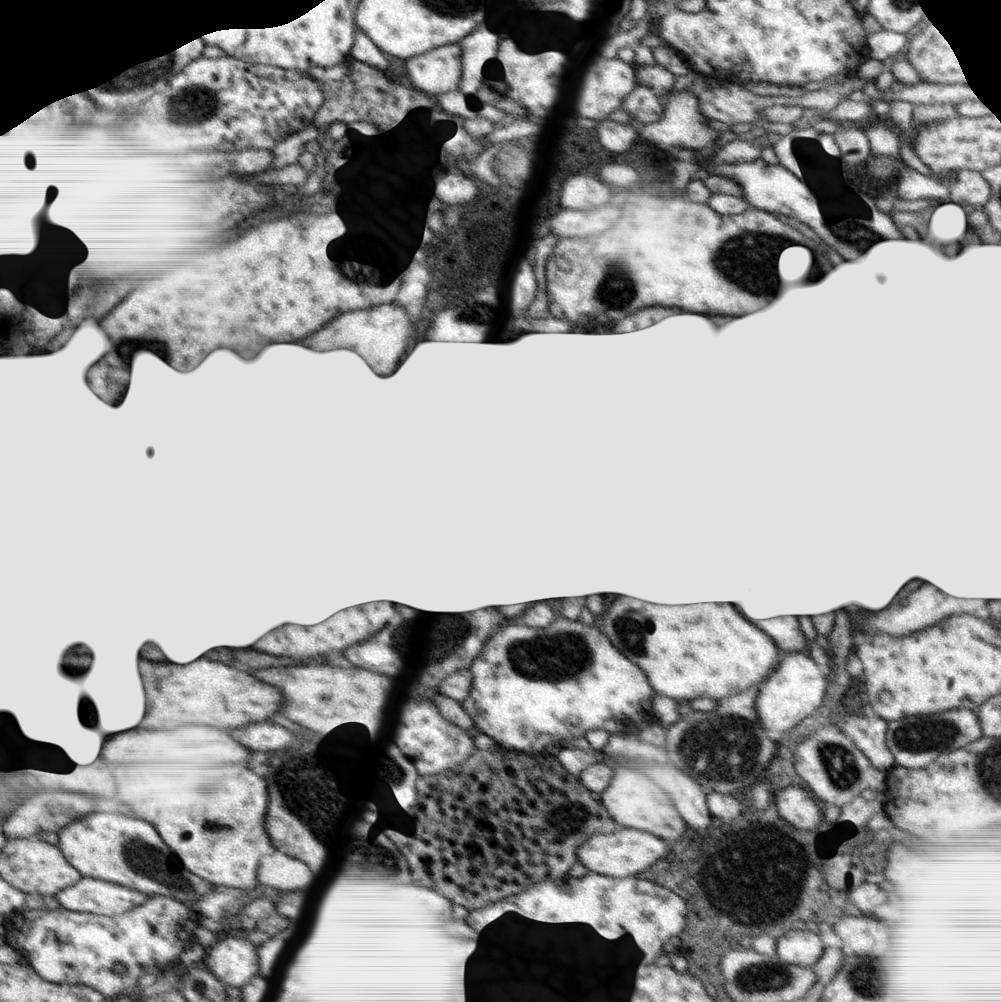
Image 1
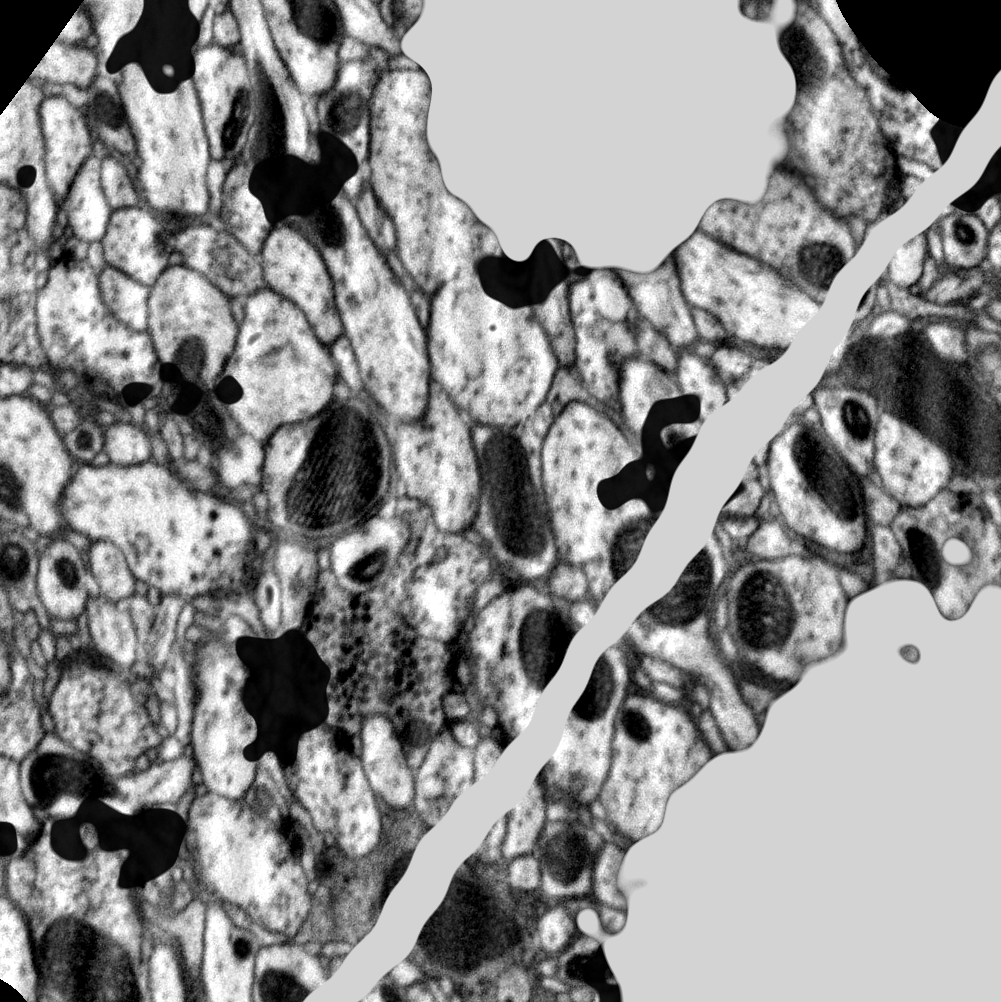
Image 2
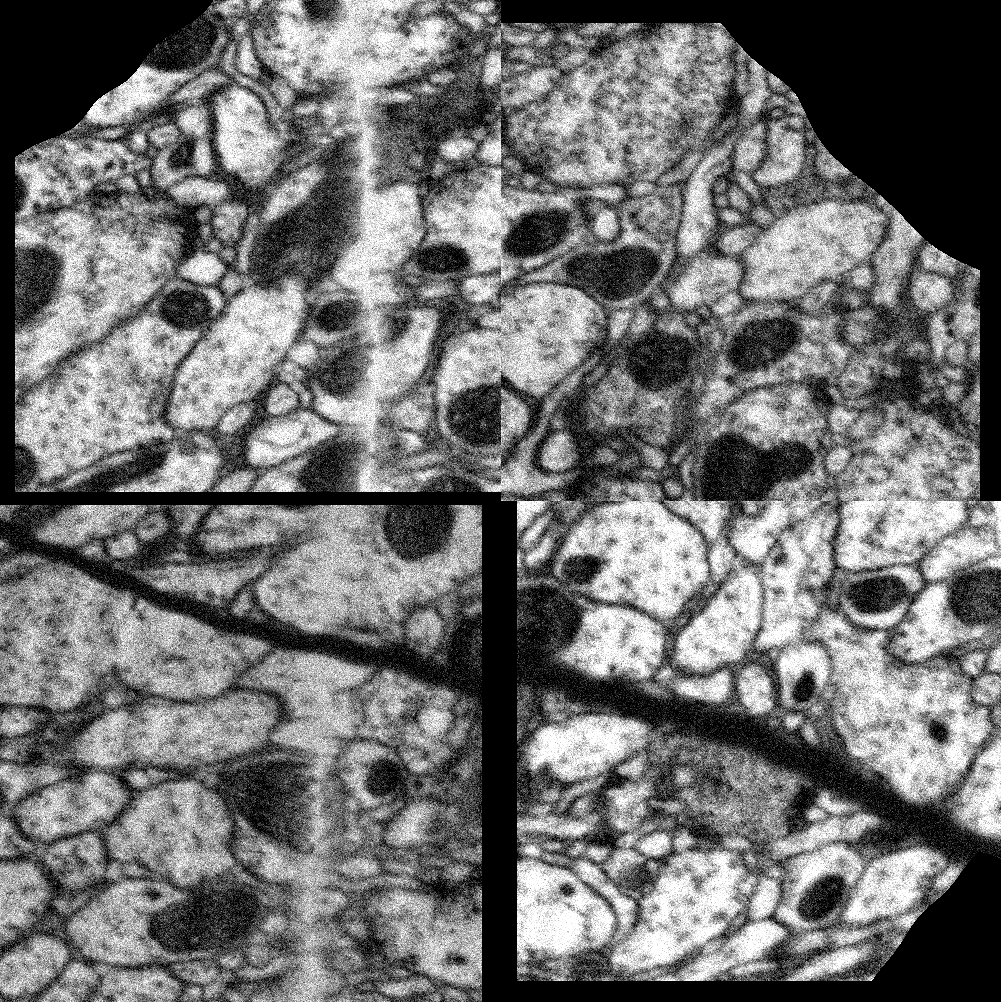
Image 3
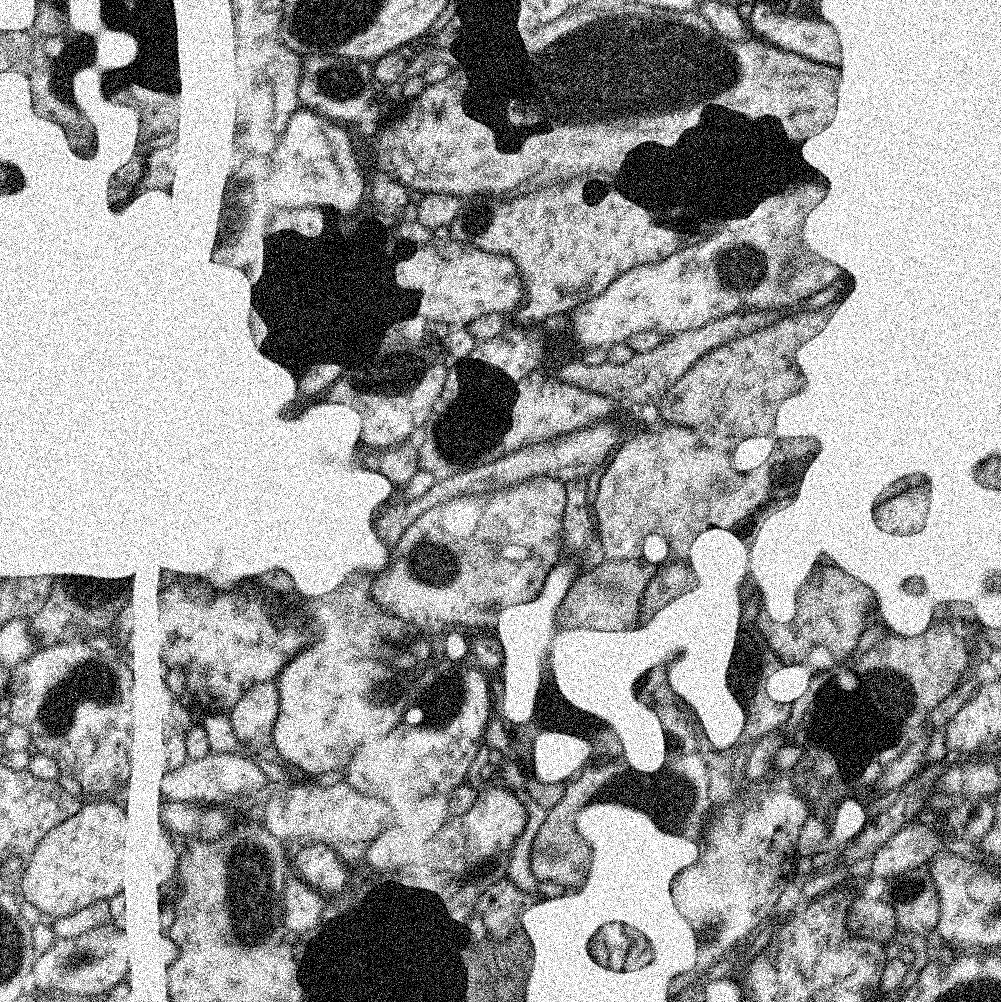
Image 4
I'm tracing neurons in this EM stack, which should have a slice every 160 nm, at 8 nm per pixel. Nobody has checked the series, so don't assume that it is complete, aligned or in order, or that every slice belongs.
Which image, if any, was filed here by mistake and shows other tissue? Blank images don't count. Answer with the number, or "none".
none

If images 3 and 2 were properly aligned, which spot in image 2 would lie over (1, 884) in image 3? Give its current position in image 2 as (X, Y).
(204, 209)

